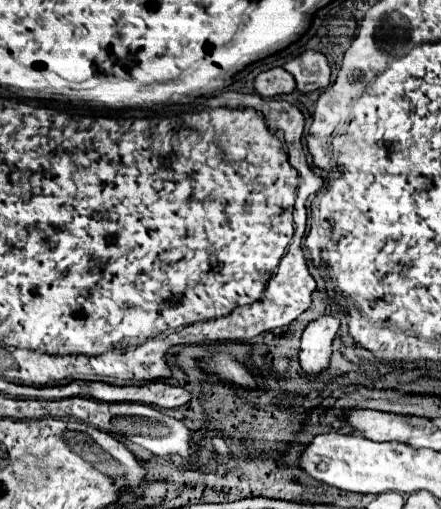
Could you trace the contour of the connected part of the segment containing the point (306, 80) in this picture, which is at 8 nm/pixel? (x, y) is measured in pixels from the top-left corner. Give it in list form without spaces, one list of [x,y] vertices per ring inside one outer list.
[[[304,51],[298,57],[284,63],[284,69],[294,75],[296,87],[304,93],[324,89],[330,83],[330,65],[324,53],[320,51]]]

